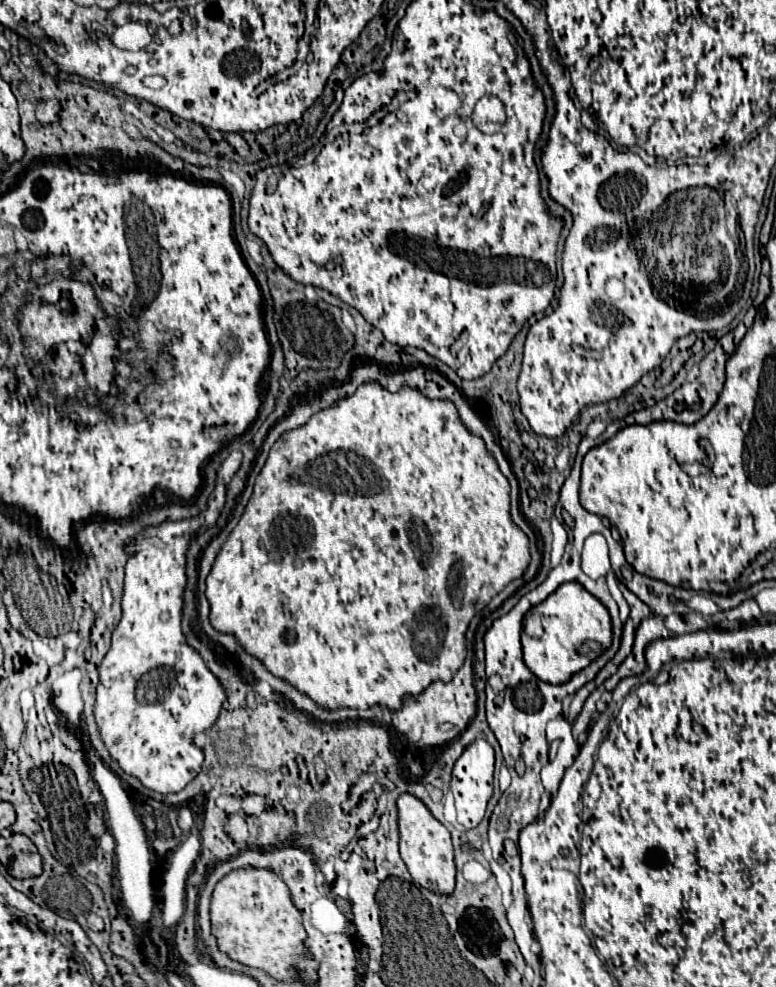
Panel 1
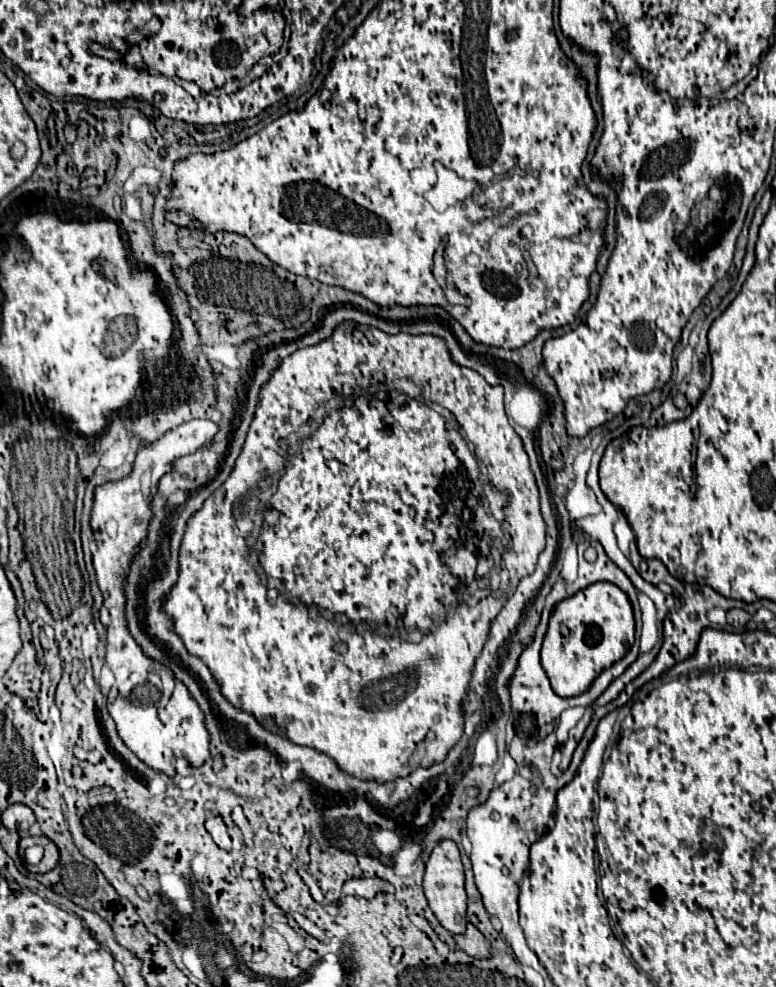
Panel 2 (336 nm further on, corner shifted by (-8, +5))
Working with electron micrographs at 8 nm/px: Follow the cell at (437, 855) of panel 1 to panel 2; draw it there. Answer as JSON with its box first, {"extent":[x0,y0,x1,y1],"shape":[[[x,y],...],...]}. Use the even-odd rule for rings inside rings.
{"extent":[423,841,467,935],"shape":[[[441,841],[425,867],[425,875],[423,875],[423,893],[427,897],[427,903],[433,911],[433,915],[439,919],[439,923],[453,935],[461,935],[465,933],[465,909],[467,909],[467,895],[465,895],[465,877],[463,877],[463,865],[461,865],[461,857],[459,857],[459,849],[453,841]]]}

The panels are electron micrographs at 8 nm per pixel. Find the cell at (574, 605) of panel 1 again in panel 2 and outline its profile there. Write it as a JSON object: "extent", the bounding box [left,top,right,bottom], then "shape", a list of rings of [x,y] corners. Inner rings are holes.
{"extent":[541,583,635,697],"shape":[[[593,583],[587,589],[575,593],[573,597],[561,601],[557,605],[557,609],[553,611],[551,621],[549,621],[549,631],[545,635],[543,649],[541,649],[541,663],[551,681],[553,691],[559,697],[575,697],[575,695],[585,693],[603,669],[607,669],[613,663],[617,663],[619,659],[623,659],[623,655],[631,649],[633,641],[635,641],[635,617],[633,617],[633,605],[631,605],[629,597],[613,583]],[[561,623],[565,623],[569,627],[569,635],[565,635],[565,637],[559,631]]]}

